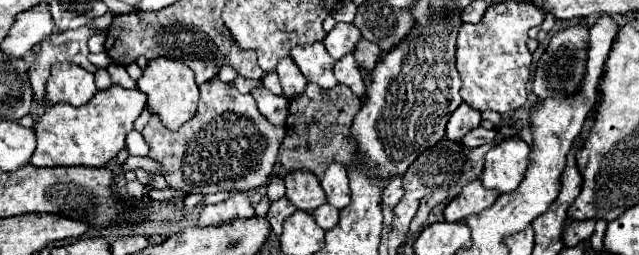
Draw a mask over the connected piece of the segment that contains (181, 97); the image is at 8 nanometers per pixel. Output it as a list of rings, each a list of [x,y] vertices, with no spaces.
[[[156,58],[148,62],[142,78],[138,80],[138,90],[148,96],[148,112],[158,116],[168,130],[178,130],[196,114],[198,106],[198,86],[194,82],[194,72],[172,58]]]

